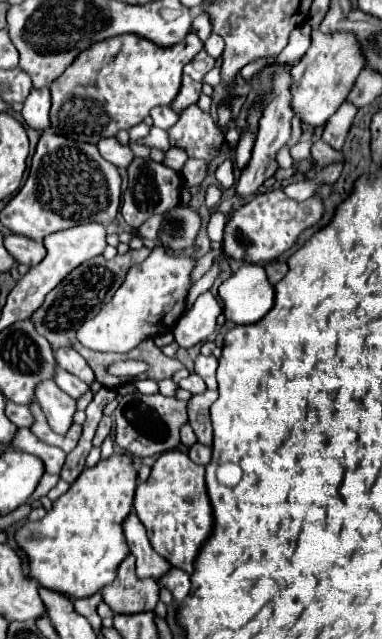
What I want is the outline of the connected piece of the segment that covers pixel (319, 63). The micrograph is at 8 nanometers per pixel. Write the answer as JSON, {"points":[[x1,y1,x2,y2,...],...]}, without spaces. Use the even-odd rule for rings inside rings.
{"points":[[318,29,312,31,312,45,302,57,298,65,292,67,292,111,300,123,310,127,322,127,346,101,358,73,364,67,364,57,360,53,358,41,352,33,320,33]]}

